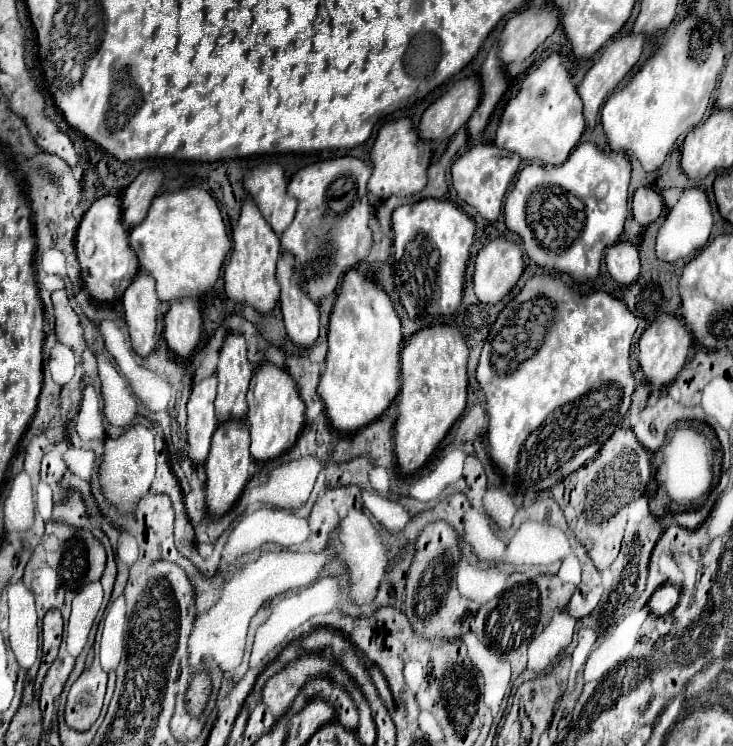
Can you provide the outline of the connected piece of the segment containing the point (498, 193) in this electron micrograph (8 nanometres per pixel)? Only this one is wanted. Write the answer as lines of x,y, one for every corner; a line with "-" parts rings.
478,144
454,162
452,184
458,192
458,196
466,204
470,204
488,222
494,222
502,210
504,196
506,196
508,186
510,186
512,178
516,176
518,168
520,168
520,156
518,154
504,152
502,148
496,148
494,144

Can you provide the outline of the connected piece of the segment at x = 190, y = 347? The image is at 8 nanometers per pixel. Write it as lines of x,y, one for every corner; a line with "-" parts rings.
178,300
170,304
170,310
164,318
164,340
168,348
180,356
190,358
202,336
202,312
196,300

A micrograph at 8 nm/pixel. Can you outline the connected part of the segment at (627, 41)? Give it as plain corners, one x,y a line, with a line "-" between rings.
624,34
622,38
614,38
608,42
608,46
602,50
600,60
586,72
584,80
578,86
578,96
584,102
584,116
586,116
586,128
594,128
596,126
596,116
600,112
600,106
604,104
604,100
622,84
622,80
626,78
626,74
634,68
634,64
638,62
640,54
644,48
644,38
642,34

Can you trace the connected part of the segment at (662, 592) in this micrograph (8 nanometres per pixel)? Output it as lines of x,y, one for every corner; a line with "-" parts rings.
664,584
654,592
654,596
650,598
648,606
650,606
652,614
662,616
662,614
672,612
676,608
678,600
680,600
680,588
672,586
672,584

